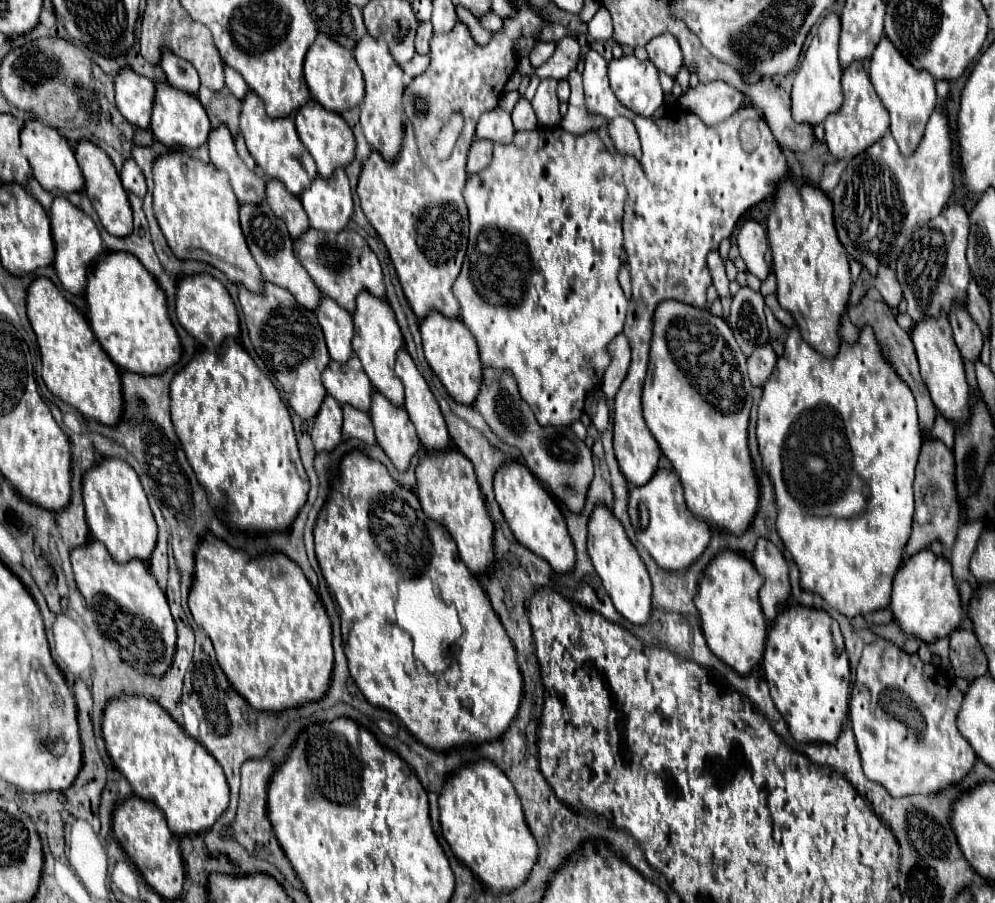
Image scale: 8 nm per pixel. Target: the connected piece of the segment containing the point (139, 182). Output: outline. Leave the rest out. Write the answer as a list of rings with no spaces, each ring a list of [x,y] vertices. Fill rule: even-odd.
[[[125,160],[123,170],[121,170],[121,182],[123,182],[127,192],[137,194],[139,198],[145,196],[145,190],[147,190],[145,176],[143,176],[141,168],[135,164],[135,160]]]

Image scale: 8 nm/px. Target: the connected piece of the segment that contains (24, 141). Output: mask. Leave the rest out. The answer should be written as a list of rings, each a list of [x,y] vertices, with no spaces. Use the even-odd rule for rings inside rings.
[[[27,120],[21,130],[21,148],[33,168],[33,176],[45,190],[49,192],[81,192],[83,190],[85,178],[81,168],[77,166],[75,152],[65,140],[65,136],[59,134],[57,128],[47,126],[39,120]]]

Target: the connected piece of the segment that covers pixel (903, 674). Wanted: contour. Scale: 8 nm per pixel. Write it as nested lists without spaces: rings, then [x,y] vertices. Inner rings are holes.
[[[877,638],[873,644],[865,646],[863,656],[857,664],[857,678],[855,678],[855,688],[851,694],[851,704],[849,704],[849,720],[851,720],[855,740],[857,740],[865,776],[881,784],[893,798],[913,796],[913,794],[935,796],[937,792],[949,788],[951,784],[961,782],[967,776],[967,772],[973,768],[975,758],[977,758],[973,748],[959,734],[957,724],[955,724],[957,712],[961,708],[961,700],[963,700],[963,692],[955,686],[955,682],[947,678],[937,666],[925,664],[917,654],[903,652],[901,648],[897,648],[895,644],[883,638]],[[883,704],[887,704],[889,712],[881,708]],[[905,724],[915,724],[915,732]]]

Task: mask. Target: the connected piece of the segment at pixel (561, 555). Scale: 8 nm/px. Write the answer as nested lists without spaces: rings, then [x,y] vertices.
[[[507,462],[497,470],[493,488],[495,488],[495,498],[501,506],[501,512],[513,536],[533,554],[545,558],[555,572],[559,574],[571,572],[575,568],[573,540],[567,532],[567,524],[561,514],[561,508],[555,504],[551,494],[541,486],[541,482],[537,482],[537,478],[533,478],[533,474],[529,474],[529,470],[525,470],[523,464]]]

